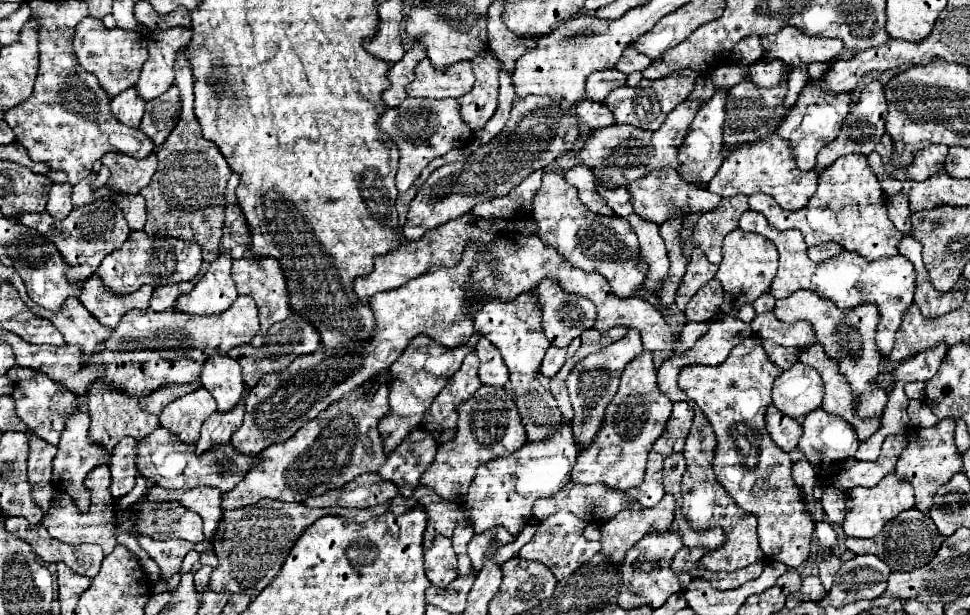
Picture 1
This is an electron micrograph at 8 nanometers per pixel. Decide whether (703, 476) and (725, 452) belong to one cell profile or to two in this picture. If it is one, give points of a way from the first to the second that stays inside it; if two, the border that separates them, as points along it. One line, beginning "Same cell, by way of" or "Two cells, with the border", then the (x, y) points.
Two cells, with the border (700, 409), (708, 418), (709, 424), (712, 426), (716, 436), (716, 448), (712, 461), (714, 477), (732, 496), (736, 505), (745, 512)

